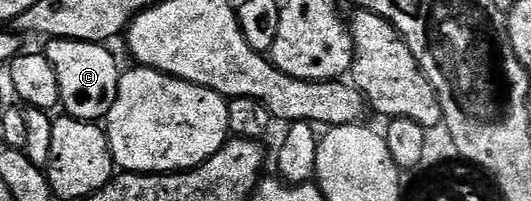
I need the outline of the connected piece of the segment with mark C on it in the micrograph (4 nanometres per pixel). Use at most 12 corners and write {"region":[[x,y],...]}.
{"region":[[49,40],[60,107],[104,121],[122,74],[104,44]]}

